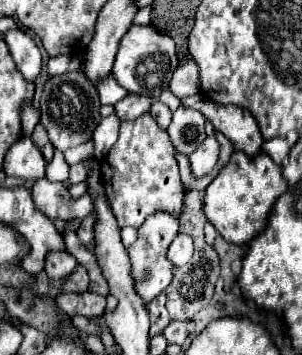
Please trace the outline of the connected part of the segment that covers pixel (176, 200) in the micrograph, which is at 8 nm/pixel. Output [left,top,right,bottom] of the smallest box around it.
[102,113,186,229]

